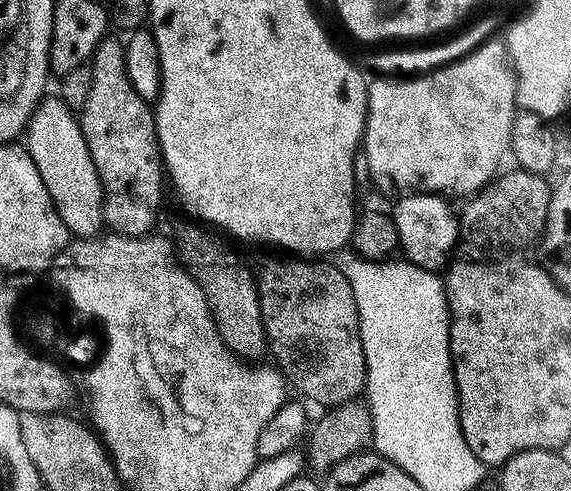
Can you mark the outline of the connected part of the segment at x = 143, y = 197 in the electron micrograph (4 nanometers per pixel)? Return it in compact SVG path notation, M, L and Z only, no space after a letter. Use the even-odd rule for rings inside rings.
M104 37L96 47L90 67L92 69L90 95L83 110L78 114L78 119L86 146L90 149L92 161L102 182L104 223L117 236L147 236L155 229L153 227L160 216L160 199L164 196L164 188L166 192L166 176L160 159L160 146L156 143L155 113L151 105L141 99L130 85L123 41L120 38ZM111 110L122 112L121 117L114 117L114 114L110 114Z

